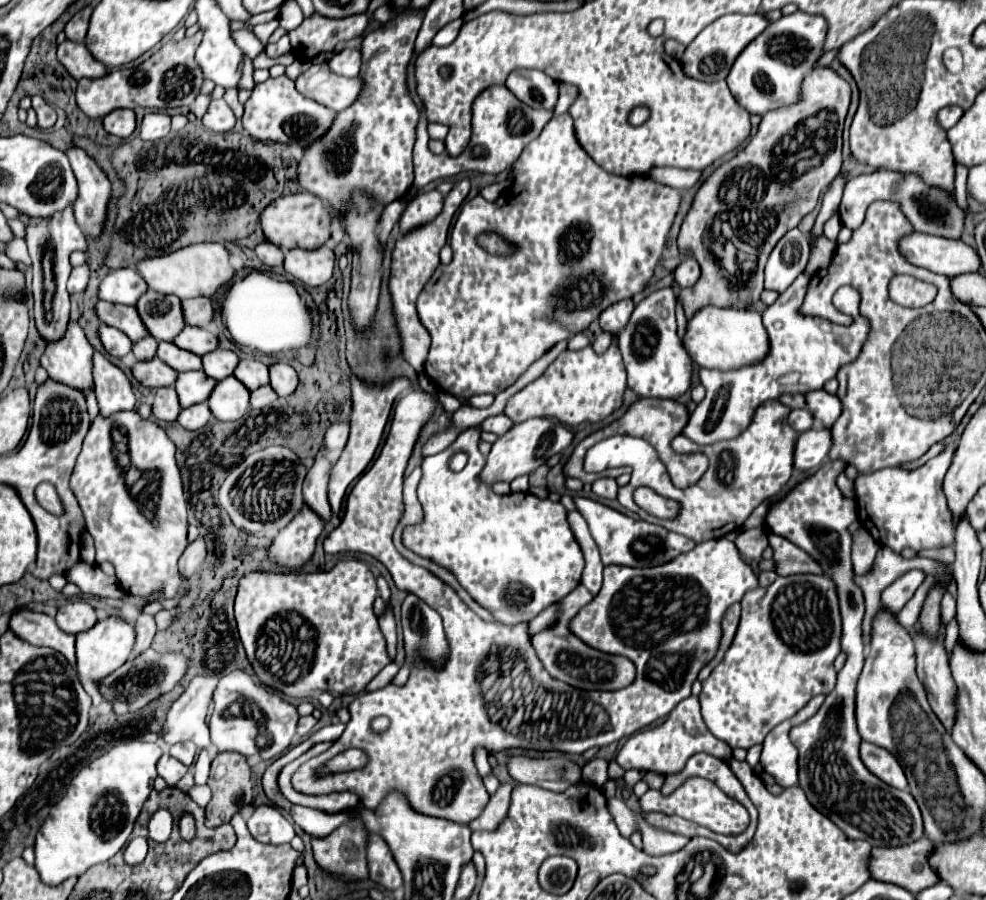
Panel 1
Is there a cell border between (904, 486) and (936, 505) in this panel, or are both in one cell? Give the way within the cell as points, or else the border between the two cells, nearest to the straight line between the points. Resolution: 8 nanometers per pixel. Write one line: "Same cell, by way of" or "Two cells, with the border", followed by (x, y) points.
Same cell, by way of (925, 489)

